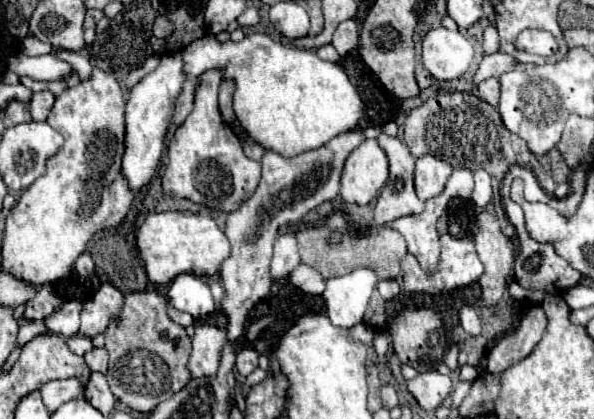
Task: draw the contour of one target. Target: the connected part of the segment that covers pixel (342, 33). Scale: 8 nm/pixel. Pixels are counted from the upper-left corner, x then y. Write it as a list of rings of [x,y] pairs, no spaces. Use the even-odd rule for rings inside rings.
[[[345,20],[337,26],[335,34],[333,34],[333,42],[335,50],[345,56],[347,52],[355,50],[359,46],[359,32],[357,32],[357,24],[353,20]]]

